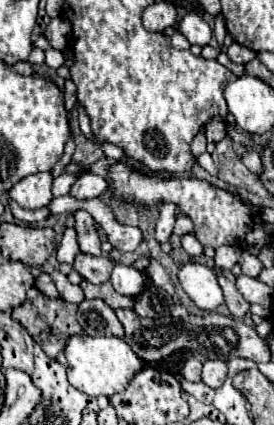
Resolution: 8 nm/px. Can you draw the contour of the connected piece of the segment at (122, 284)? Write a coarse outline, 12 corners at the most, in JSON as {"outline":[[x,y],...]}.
{"outline":[[118,263],[110,273],[116,293],[136,297],[144,275]]}

